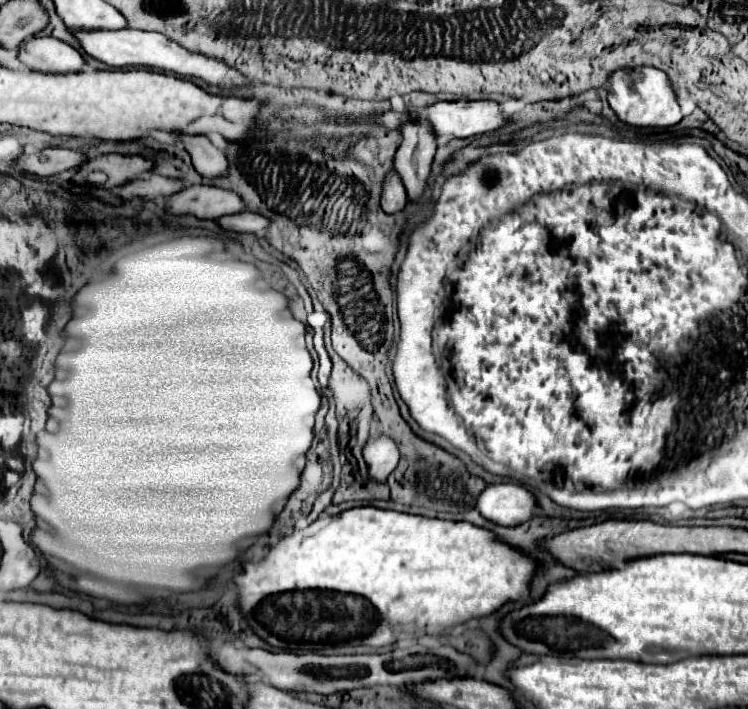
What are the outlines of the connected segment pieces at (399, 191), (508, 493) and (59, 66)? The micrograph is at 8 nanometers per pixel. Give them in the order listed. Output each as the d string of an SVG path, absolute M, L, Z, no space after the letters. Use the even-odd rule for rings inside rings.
M391 170L387 180L385 180L385 186L383 186L381 208L387 214L395 214L395 212L401 212L405 208L405 204L407 204L405 188L403 188L403 184L399 180L399 174L395 174L395 170Z
M491 484L479 496L477 508L499 526L519 526L535 516L537 498L521 484Z
M31 38L19 48L19 62L31 70L65 74L83 68L81 54L57 38Z

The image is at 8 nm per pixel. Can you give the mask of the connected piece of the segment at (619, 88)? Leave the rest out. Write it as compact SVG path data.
M641 66L635 70L623 70L611 76L611 92L609 92L609 106L617 114L617 118L629 126L637 128L667 128L675 126L683 114L675 98L675 90L669 86L669 78L665 72L651 68L651 66Z

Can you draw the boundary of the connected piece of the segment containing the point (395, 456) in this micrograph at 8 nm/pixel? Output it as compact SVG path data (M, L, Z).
M379 436L373 442L367 442L363 448L363 458L367 462L369 476L375 482L385 482L399 462L399 450L391 438Z

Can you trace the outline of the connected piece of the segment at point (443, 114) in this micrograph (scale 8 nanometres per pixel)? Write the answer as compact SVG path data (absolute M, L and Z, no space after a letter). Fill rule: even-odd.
M459 100L459 102L437 102L437 104L429 106L429 108L423 108L421 112L407 110L403 114L395 114L395 112L389 110L389 112L385 112L385 114L379 116L379 120L387 128L401 128L401 124L405 120L415 120L415 118L427 118L433 124L433 130L435 130L437 136L451 134L455 138L469 138L469 136L475 136L475 134L487 134L487 132L499 130L505 124L509 124L509 116L493 100L479 100L479 102L465 102L465 100Z

